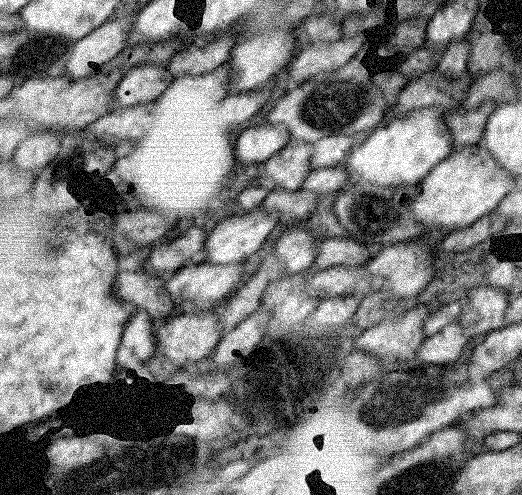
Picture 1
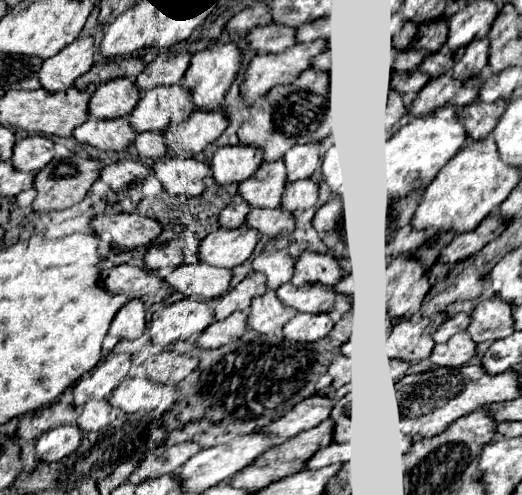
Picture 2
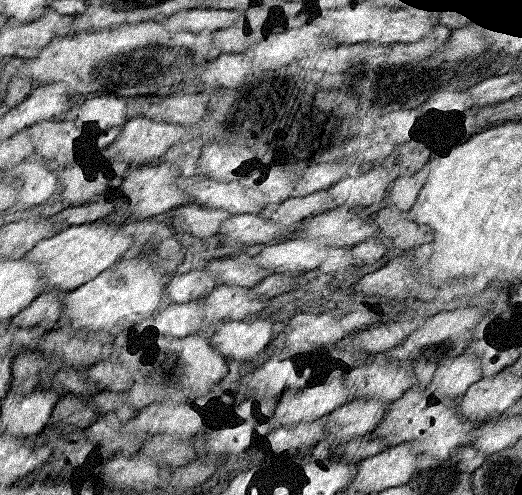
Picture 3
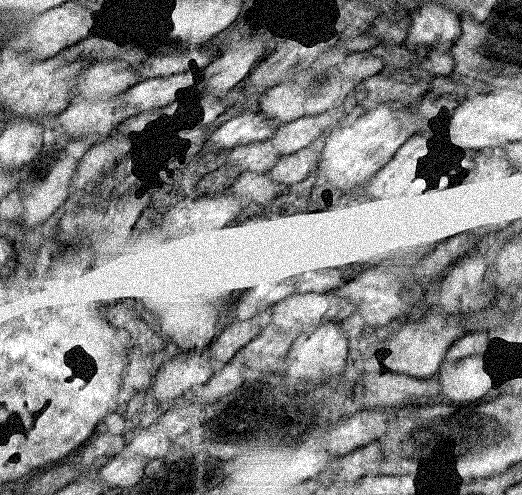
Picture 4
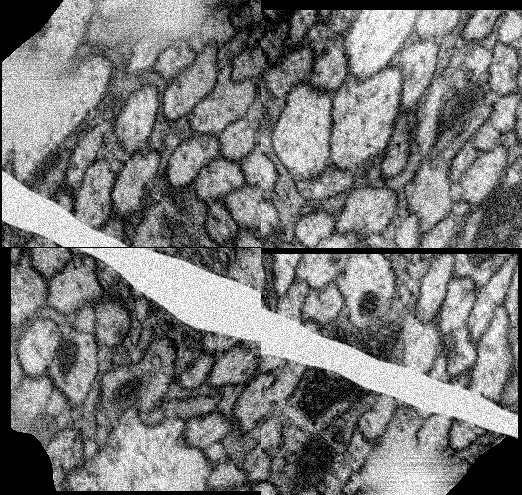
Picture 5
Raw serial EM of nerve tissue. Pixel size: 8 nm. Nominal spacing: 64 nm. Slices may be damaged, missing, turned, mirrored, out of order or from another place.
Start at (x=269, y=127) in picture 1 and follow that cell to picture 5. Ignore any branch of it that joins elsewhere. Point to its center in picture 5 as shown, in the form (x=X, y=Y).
(x=192, y=154)

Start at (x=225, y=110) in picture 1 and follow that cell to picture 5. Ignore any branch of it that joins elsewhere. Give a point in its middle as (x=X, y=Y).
(x=134, y=175)

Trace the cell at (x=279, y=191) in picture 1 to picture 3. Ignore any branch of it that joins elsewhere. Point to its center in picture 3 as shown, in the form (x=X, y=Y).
(x=239, y=271)

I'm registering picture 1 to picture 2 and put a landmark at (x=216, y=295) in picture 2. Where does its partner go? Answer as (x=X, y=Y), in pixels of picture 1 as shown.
(x=214, y=306)

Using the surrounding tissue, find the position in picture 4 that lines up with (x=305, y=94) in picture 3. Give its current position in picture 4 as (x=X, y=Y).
(x=258, y=441)

